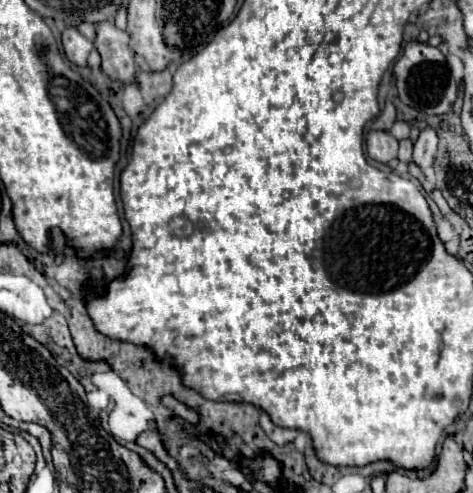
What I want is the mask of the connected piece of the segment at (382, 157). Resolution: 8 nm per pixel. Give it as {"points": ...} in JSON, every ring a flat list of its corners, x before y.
{"points":[[370,131,366,137,366,149,370,159,388,163,398,153,398,141,388,131]]}

